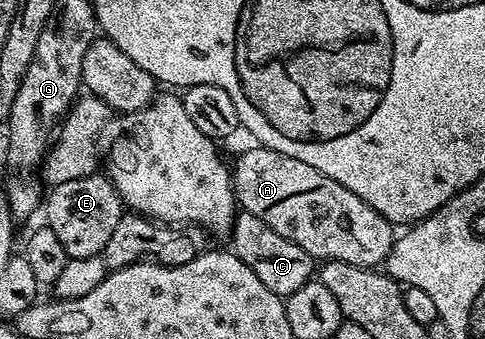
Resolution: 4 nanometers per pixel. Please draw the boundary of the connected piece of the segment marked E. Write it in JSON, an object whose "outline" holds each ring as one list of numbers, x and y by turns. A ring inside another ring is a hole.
{"outline":[[99,171,54,186,46,194,45,209,46,205,46,228,54,231,57,239,61,239,61,247,65,247,68,258,100,256,125,212,111,178]]}

